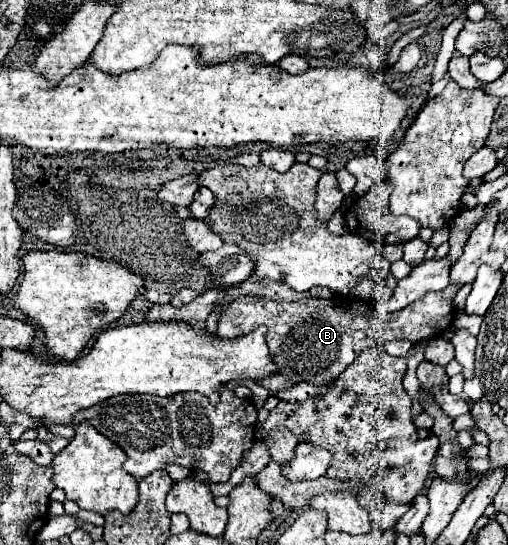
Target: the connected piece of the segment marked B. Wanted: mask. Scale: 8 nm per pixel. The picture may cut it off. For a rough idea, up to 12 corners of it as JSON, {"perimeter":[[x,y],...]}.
{"perimeter":[[457,285],[401,311],[351,295],[241,295],[217,337],[259,325],[277,373],[327,385],[369,347],[453,321]]}

